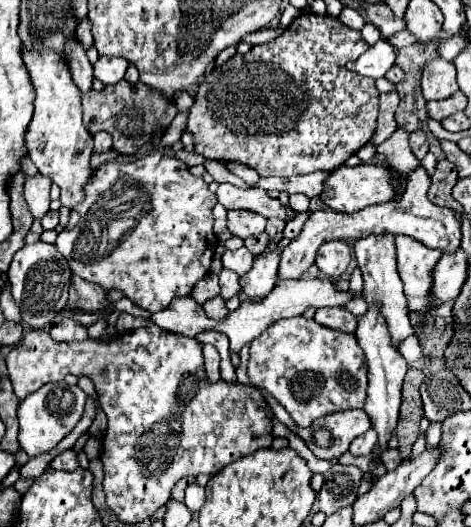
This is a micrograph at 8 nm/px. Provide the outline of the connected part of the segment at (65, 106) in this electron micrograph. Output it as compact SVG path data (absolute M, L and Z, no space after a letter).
M23 51L23 61L35 89L35 113L31 131L27 131L27 147L31 147L29 159L41 175L61 187L61 203L73 209L83 203L85 185L93 177L89 163L93 155L93 135L83 127L81 91L75 87L69 67L53 51Z

